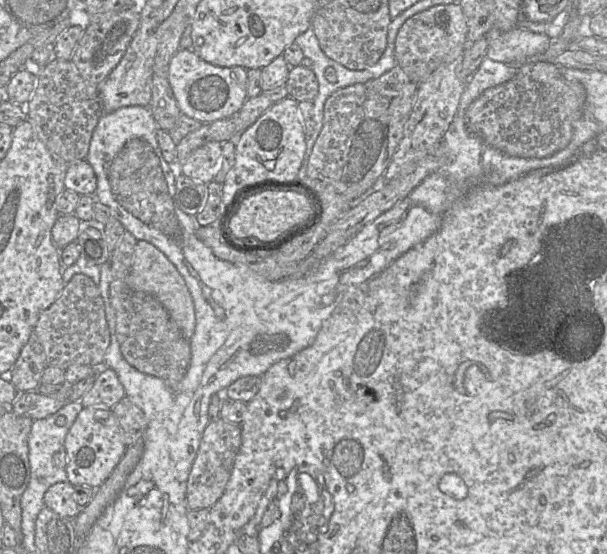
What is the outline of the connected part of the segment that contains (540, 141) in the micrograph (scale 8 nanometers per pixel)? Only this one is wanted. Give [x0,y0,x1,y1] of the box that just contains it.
[464,61,587,158]

